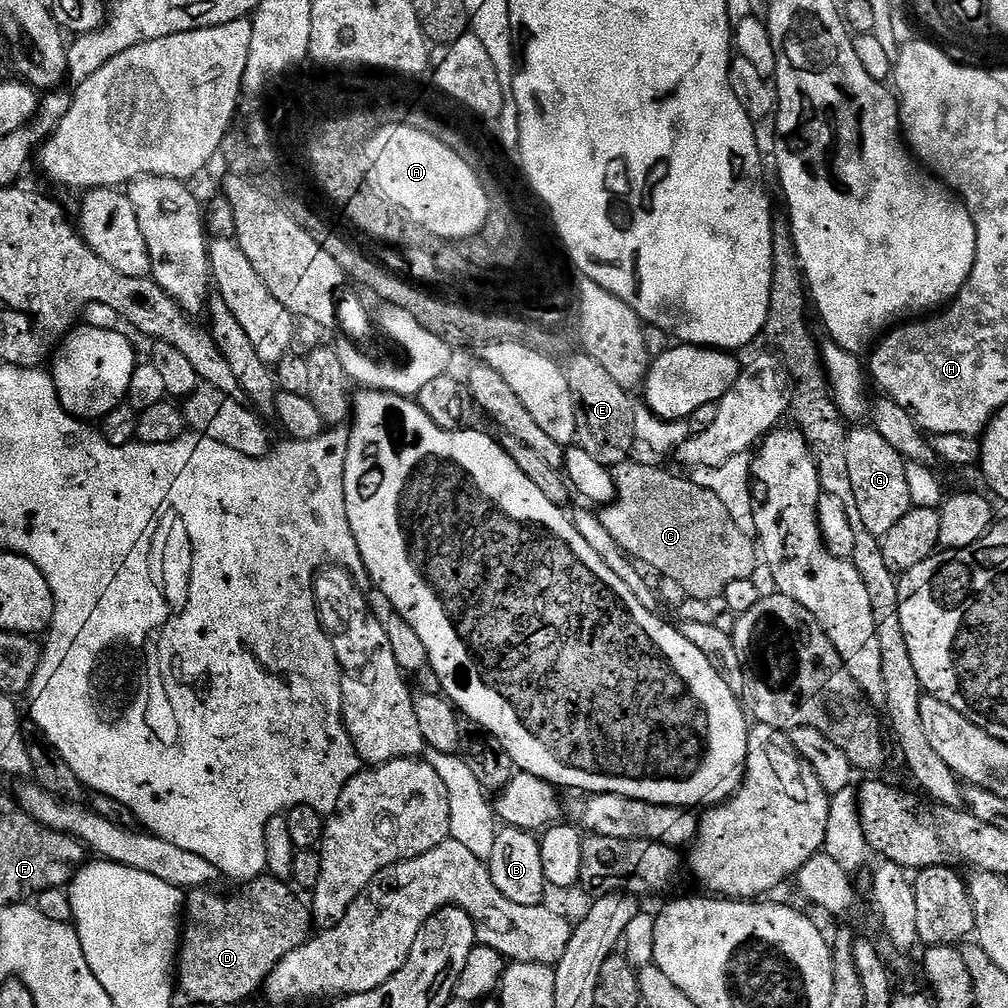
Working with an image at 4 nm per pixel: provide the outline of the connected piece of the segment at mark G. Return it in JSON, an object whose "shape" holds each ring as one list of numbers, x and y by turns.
{"shape":[[852,426,847,429,846,474,850,474,850,490,854,490,854,502,862,518,862,526,876,537,882,537,886,530,898,522,913,508,910,488,906,486,906,463,904,457,878,434,871,426]]}

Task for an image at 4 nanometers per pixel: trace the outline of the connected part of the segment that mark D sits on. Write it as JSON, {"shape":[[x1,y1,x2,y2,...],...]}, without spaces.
{"shape":[[265,874,247,881,241,888,244,889,237,896,219,896,211,887,193,888,187,893,174,992,188,1004,240,1004,250,999,261,991,274,966,310,939,314,925,309,909,305,901,303,904,295,896,291,883]]}

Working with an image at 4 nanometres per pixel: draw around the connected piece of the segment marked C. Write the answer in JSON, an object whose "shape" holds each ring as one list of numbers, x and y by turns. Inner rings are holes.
{"shape":[[629,458,624,463,615,465,614,477,616,497,612,503,608,504,599,513,599,517,602,526,606,526,606,530,610,530,614,542,618,542,618,546,623,552,631,556,633,561,639,562,645,569,653,568,661,577,674,578,683,587,687,597,706,601,715,601,717,598,723,597,724,591,731,583,739,579,753,579,757,575,755,572,756,560,758,564,758,548,754,543,753,537,747,532,738,530,738,526,734,526,734,518,730,518,730,514,726,511,726,506,722,506,721,500,714,494,710,494,710,490,698,486,687,475,675,476,674,473,667,472,664,468,655,468,652,464,639,464,636,458]]}

